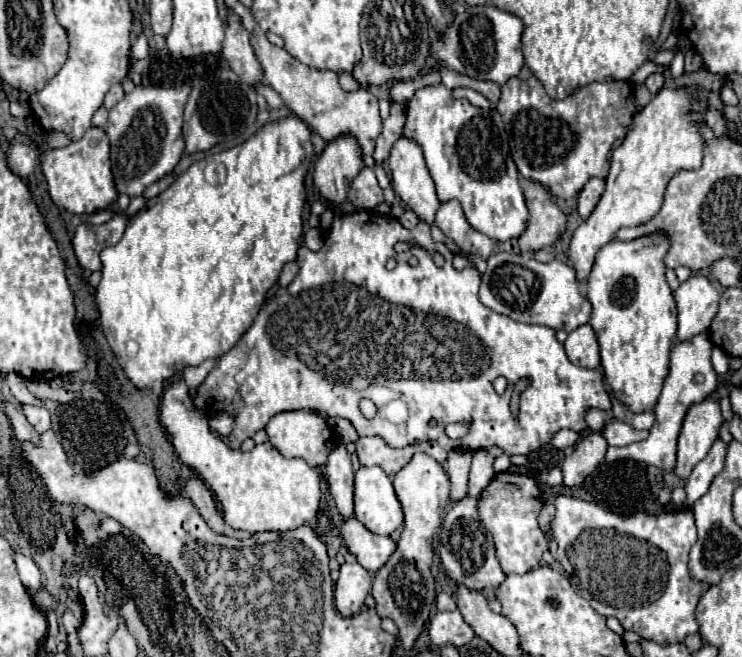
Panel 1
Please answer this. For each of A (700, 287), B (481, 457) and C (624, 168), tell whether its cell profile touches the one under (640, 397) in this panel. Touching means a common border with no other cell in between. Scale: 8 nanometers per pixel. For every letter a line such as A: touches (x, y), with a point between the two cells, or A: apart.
A: touches (677, 316)
B: apart
C: touches (595, 258)

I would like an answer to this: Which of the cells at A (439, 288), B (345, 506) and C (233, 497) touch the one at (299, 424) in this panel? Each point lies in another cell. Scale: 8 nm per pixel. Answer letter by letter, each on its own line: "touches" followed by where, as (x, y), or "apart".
A: touches (291, 410)
B: touches (328, 454)
C: touches (291, 457)

